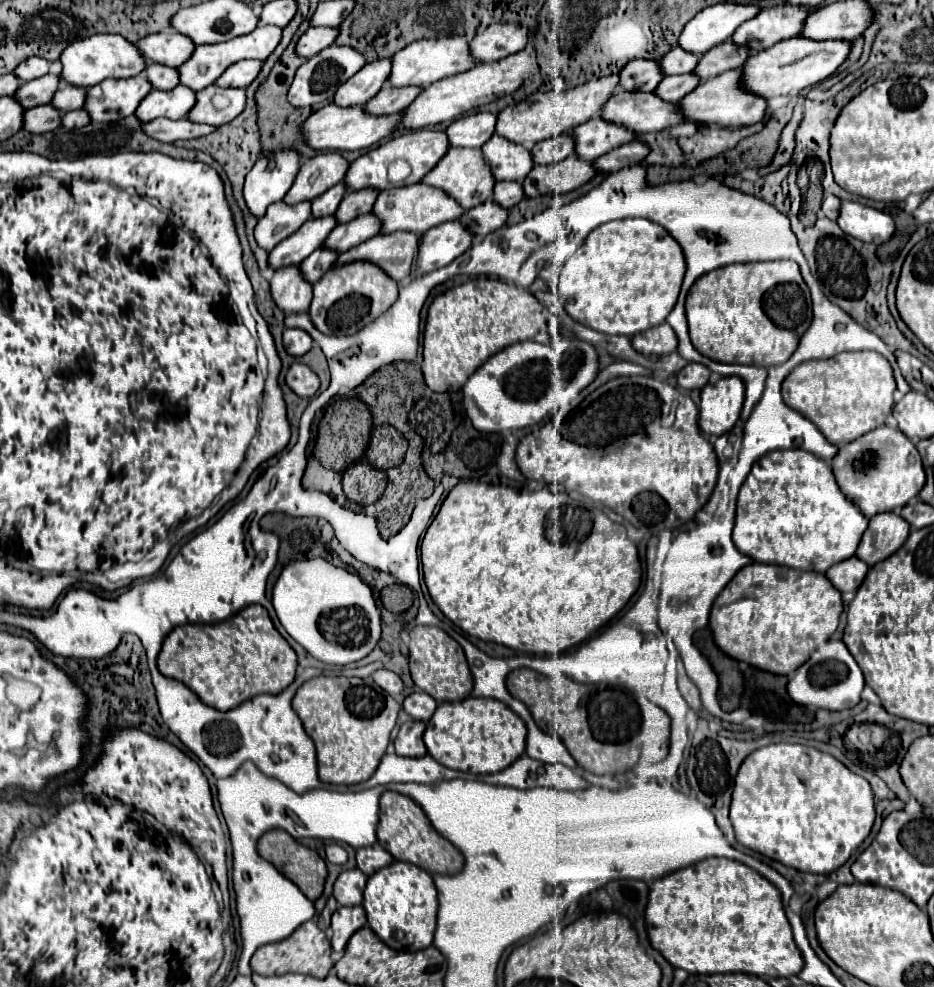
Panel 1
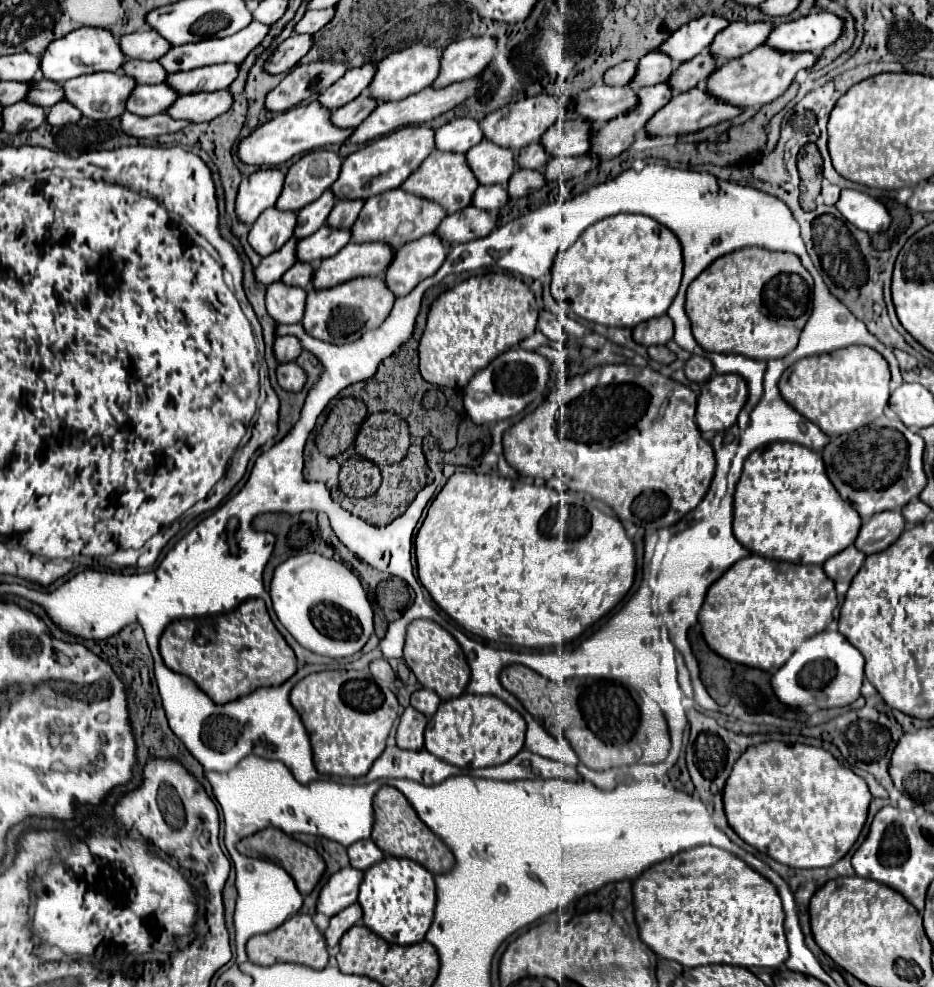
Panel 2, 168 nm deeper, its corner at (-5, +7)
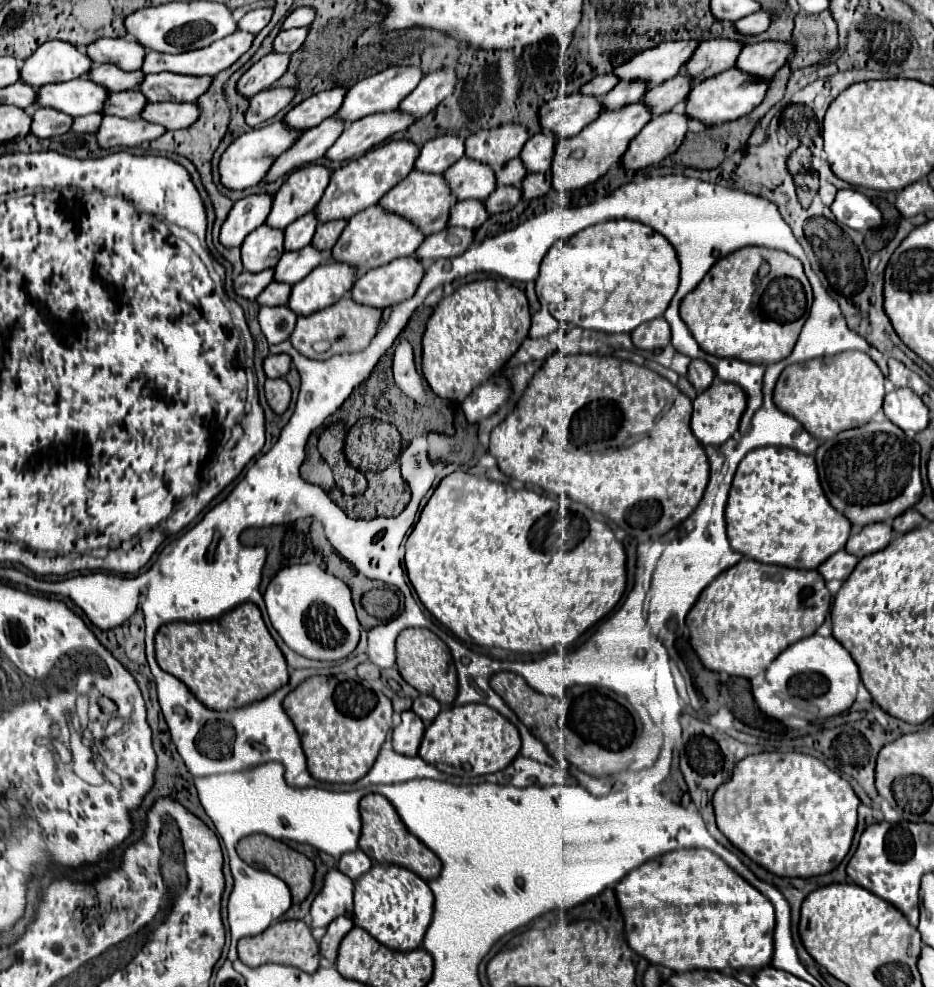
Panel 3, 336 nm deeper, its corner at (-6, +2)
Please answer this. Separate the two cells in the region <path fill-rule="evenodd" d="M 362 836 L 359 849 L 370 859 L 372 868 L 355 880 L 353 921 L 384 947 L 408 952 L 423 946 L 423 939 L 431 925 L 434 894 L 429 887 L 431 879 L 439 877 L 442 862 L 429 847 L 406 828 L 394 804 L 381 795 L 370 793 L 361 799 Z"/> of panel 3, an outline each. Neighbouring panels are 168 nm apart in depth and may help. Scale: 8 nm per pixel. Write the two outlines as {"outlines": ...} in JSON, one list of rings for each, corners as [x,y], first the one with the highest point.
{"outlines":[[[[378,792],[366,795],[360,801],[359,811],[362,817],[362,836],[359,839],[359,849],[362,849],[372,859],[372,862],[406,867],[427,882],[439,877],[442,872],[441,860],[418,837],[410,833],[398,815],[394,804],[390,803],[385,795]]],[[[373,862],[367,873],[355,880],[353,895],[353,921],[384,947],[408,952],[423,946],[423,939],[431,925],[434,894],[429,882],[424,881],[406,867]]]]}

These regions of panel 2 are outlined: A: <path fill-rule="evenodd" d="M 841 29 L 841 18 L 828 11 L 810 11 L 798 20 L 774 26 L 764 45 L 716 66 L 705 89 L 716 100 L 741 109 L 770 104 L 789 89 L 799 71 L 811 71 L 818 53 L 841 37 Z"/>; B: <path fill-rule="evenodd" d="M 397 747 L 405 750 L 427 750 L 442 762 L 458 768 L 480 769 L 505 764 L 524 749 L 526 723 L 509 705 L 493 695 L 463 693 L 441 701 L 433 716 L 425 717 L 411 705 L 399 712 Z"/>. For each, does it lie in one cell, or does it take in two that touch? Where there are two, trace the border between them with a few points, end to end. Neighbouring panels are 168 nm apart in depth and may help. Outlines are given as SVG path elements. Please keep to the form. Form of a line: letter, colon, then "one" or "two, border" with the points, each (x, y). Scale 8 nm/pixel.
A: two, border (764, 45), (766, 44), (770, 48), (781, 52), (797, 53), (812, 51), (817, 54)
B: two, border (428, 717), (423, 730), (424, 748)

